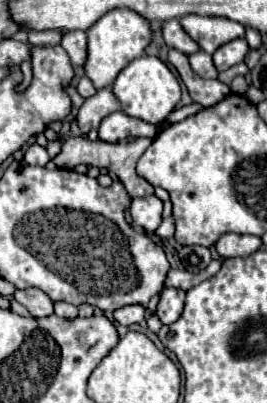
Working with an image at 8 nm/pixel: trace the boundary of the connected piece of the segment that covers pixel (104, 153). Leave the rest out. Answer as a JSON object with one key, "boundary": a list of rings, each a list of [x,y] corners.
{"boundary":[[[67,137],[63,141],[63,151],[49,161],[47,169],[75,169],[77,165],[93,165],[99,169],[109,169],[111,173],[115,173],[119,177],[119,181],[125,185],[127,193],[131,197],[145,197],[145,195],[153,195],[153,187],[137,175],[135,165],[139,161],[139,157],[143,155],[143,151],[151,145],[151,139],[141,137],[135,141],[123,141],[123,143],[105,143],[105,141],[89,141],[87,137]]]}

